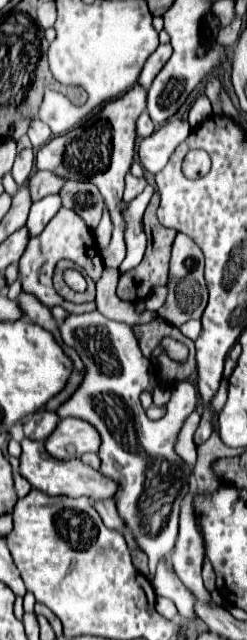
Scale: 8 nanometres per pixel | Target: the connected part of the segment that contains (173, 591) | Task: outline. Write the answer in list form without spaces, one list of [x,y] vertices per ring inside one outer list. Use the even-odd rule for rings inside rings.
[[[160,558],[152,586],[158,596],[166,596],[176,604],[180,616],[190,618],[190,620],[198,618],[194,614],[194,602],[196,602],[194,594],[182,584],[182,580],[176,576],[176,572],[172,570],[170,562],[166,562],[166,558]]]

